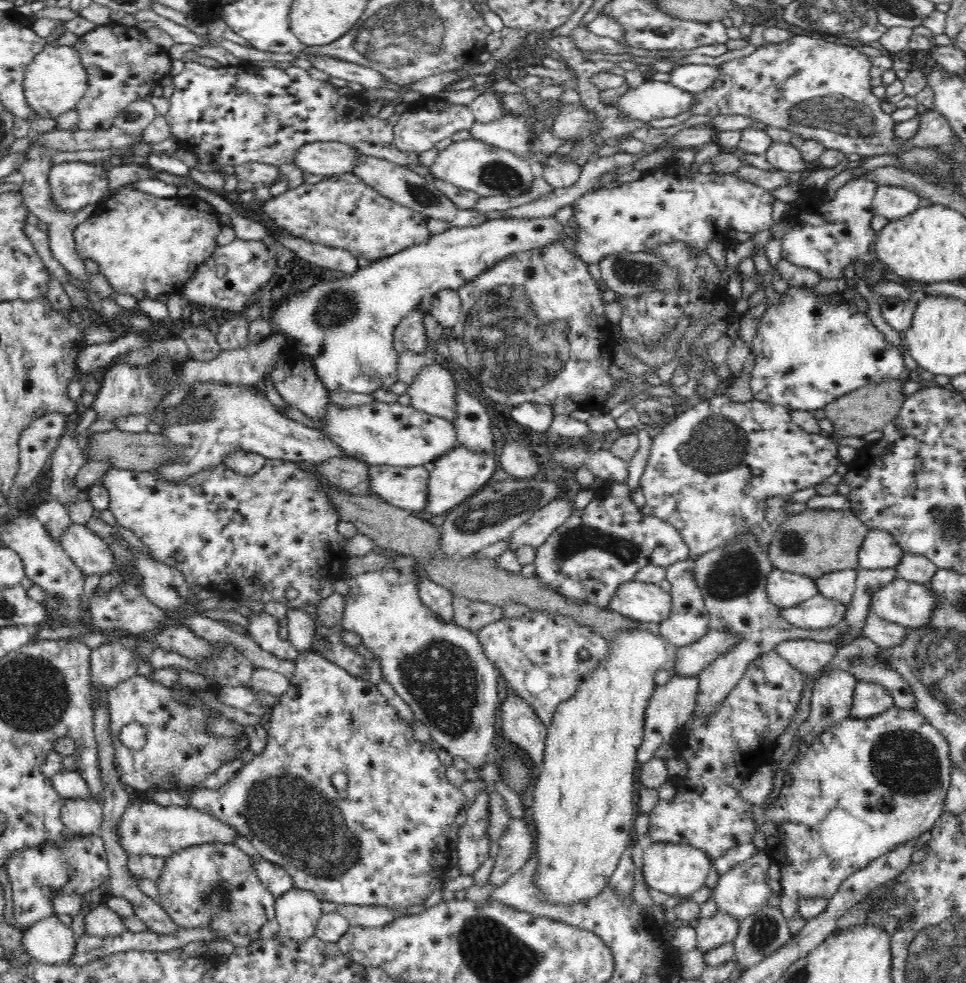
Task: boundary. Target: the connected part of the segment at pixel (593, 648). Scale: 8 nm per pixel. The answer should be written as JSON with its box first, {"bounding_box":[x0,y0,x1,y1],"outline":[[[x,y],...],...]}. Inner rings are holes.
{"bounding_box":[476,610,609,727],"outline":[[[529,610],[520,618],[504,617],[486,624],[476,636],[507,689],[522,697],[546,727],[552,725],[556,708],[576,694],[581,683],[609,654],[609,644],[599,632],[579,624],[567,614],[548,614],[539,610]],[[580,650],[590,653],[587,661],[578,658]]]}

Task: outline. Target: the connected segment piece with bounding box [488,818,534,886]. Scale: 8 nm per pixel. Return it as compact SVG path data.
M512 818L510 820L508 830L499 841L499 846L495 865L488 881L494 886L503 885L532 856L534 838L528 831L528 824L523 818Z

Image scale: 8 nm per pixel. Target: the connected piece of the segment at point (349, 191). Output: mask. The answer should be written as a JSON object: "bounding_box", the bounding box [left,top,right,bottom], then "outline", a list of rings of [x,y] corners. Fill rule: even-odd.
{"bounding_box":[262,173,431,262],"outline":[[[352,173],[335,175],[315,184],[302,183],[298,188],[288,189],[284,194],[264,202],[262,214],[268,216],[264,224],[276,232],[292,234],[304,241],[320,244],[329,248],[340,248],[350,252],[356,258],[366,258],[373,262],[391,254],[400,253],[409,247],[428,241],[431,234],[427,220],[419,213],[381,196],[378,191],[368,186]]]}

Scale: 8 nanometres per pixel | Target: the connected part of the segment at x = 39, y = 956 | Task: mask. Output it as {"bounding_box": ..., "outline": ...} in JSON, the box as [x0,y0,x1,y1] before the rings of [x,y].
{"bounding_box":[21,914,77,964],"outline":[[[54,914],[23,930],[21,945],[32,958],[44,964],[69,964],[76,952],[77,937]]]}

